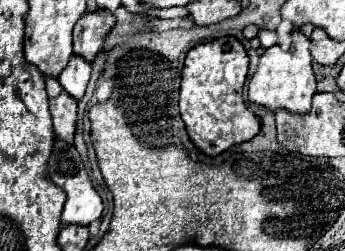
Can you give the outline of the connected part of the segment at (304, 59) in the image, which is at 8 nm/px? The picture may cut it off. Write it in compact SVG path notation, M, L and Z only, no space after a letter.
M300 31L294 33L292 45L288 51L280 49L278 45L272 45L266 49L266 53L260 57L258 69L248 85L248 99L254 105L266 107L268 111L284 109L288 113L304 115L310 111L310 101L316 93L316 79L312 71L312 57L310 57L310 39L304 37Z

